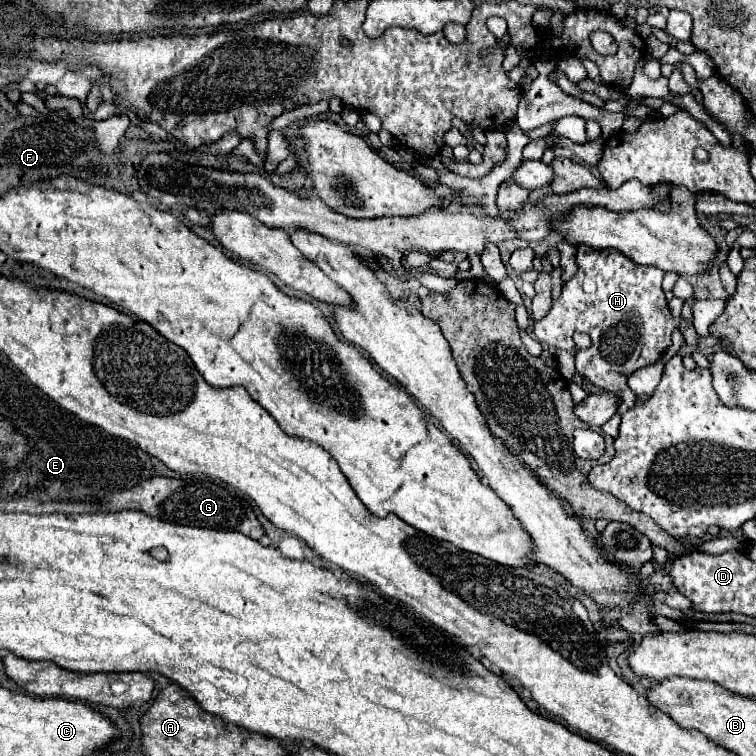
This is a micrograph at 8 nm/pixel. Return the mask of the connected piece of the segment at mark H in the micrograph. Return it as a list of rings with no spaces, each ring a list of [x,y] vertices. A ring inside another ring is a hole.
[[[580,244],[578,246],[578,272],[564,284],[562,294],[554,300],[548,316],[534,324],[534,334],[540,342],[556,346],[560,350],[574,352],[576,370],[592,384],[618,392],[624,405],[617,411],[623,415],[635,404],[636,396],[628,388],[626,380],[638,368],[656,362],[672,344],[672,330],[680,328],[686,344],[696,344],[698,334],[692,324],[682,318],[672,318],[668,302],[662,290],[664,272],[654,266],[640,266],[618,250],[598,250]],[[574,332],[590,336],[592,346],[580,350],[574,346]]]

